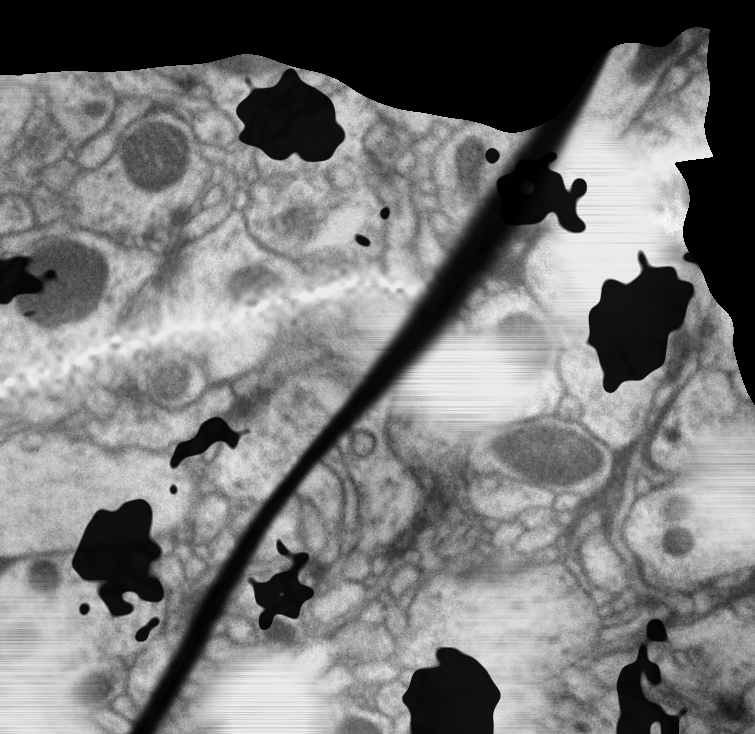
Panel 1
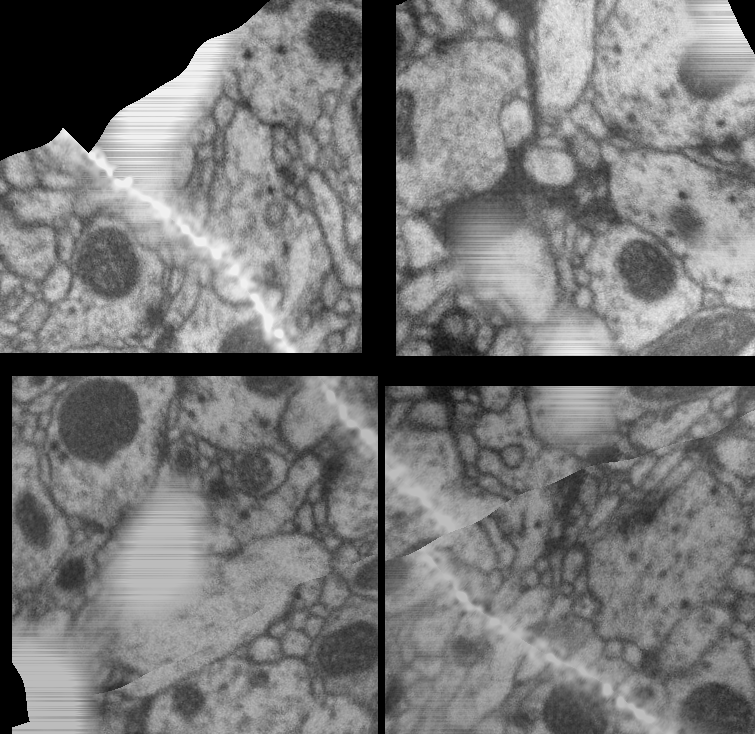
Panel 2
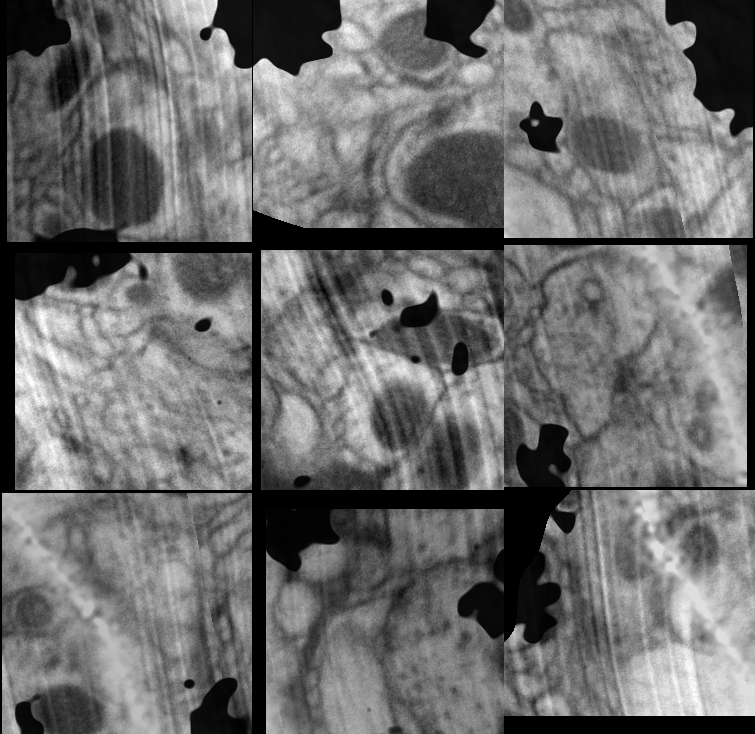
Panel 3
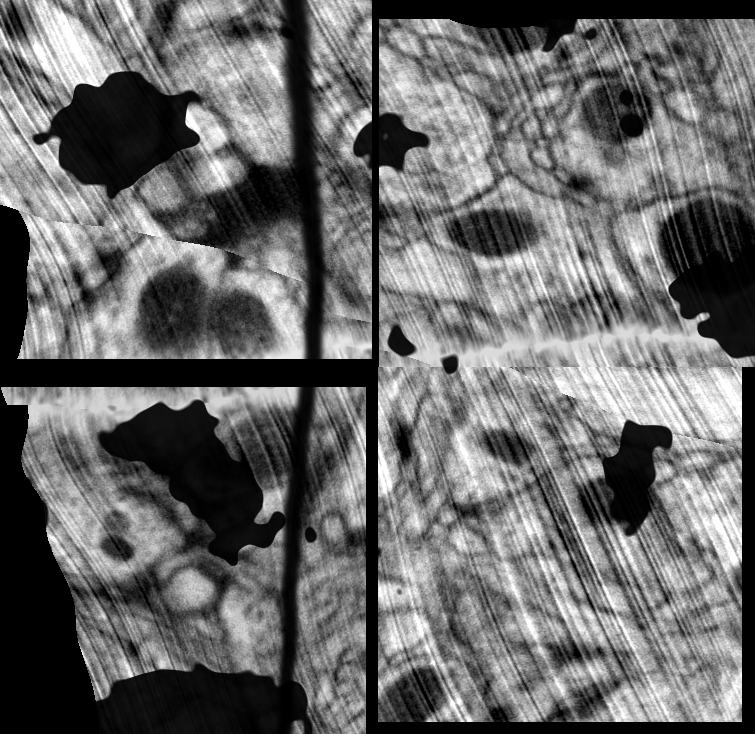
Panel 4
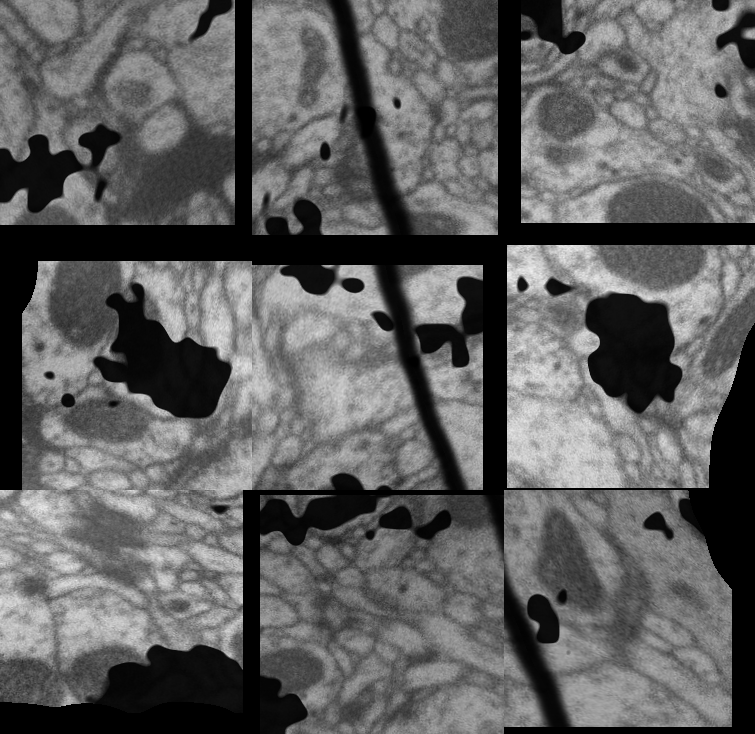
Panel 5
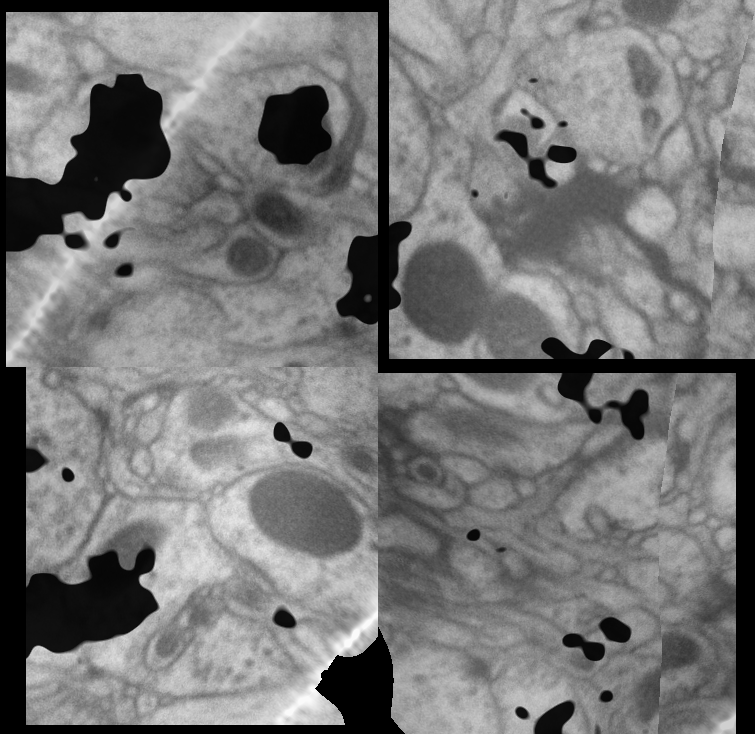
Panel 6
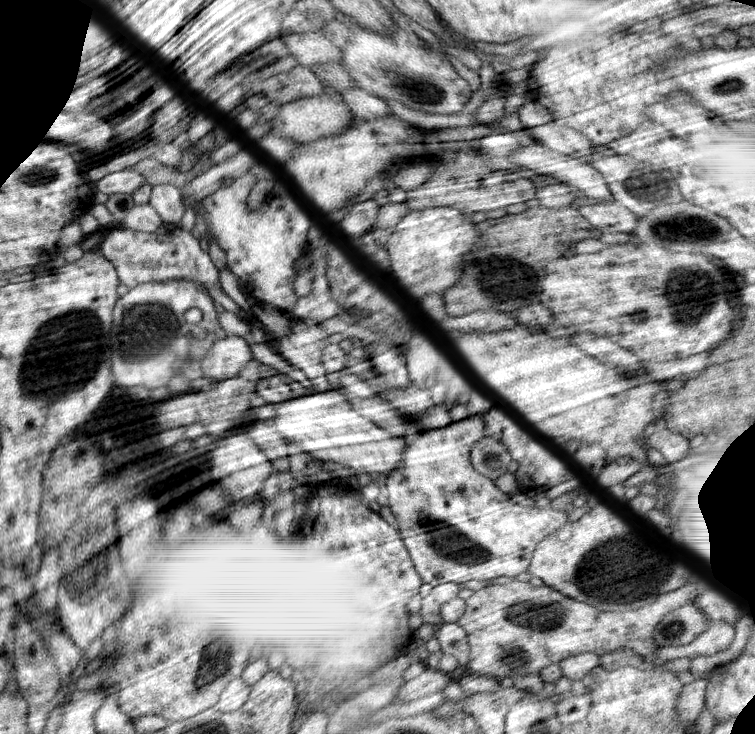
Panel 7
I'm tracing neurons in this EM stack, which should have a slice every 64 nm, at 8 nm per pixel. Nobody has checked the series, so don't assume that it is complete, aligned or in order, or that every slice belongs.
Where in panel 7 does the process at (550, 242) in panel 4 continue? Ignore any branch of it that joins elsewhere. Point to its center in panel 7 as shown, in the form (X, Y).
(462, 528)

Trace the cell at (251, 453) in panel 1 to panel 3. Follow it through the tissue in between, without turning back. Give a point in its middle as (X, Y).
(156, 568)

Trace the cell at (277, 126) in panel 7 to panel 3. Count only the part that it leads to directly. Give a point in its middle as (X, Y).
(61, 326)

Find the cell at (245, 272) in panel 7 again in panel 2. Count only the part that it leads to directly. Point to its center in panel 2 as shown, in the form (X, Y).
(527, 509)

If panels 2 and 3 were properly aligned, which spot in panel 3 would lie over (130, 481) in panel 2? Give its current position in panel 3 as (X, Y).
(157, 113)

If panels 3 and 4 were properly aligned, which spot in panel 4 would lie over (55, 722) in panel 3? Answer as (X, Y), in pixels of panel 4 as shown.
(494, 222)

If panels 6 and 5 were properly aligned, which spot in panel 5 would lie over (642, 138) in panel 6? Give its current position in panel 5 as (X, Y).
(289, 116)

